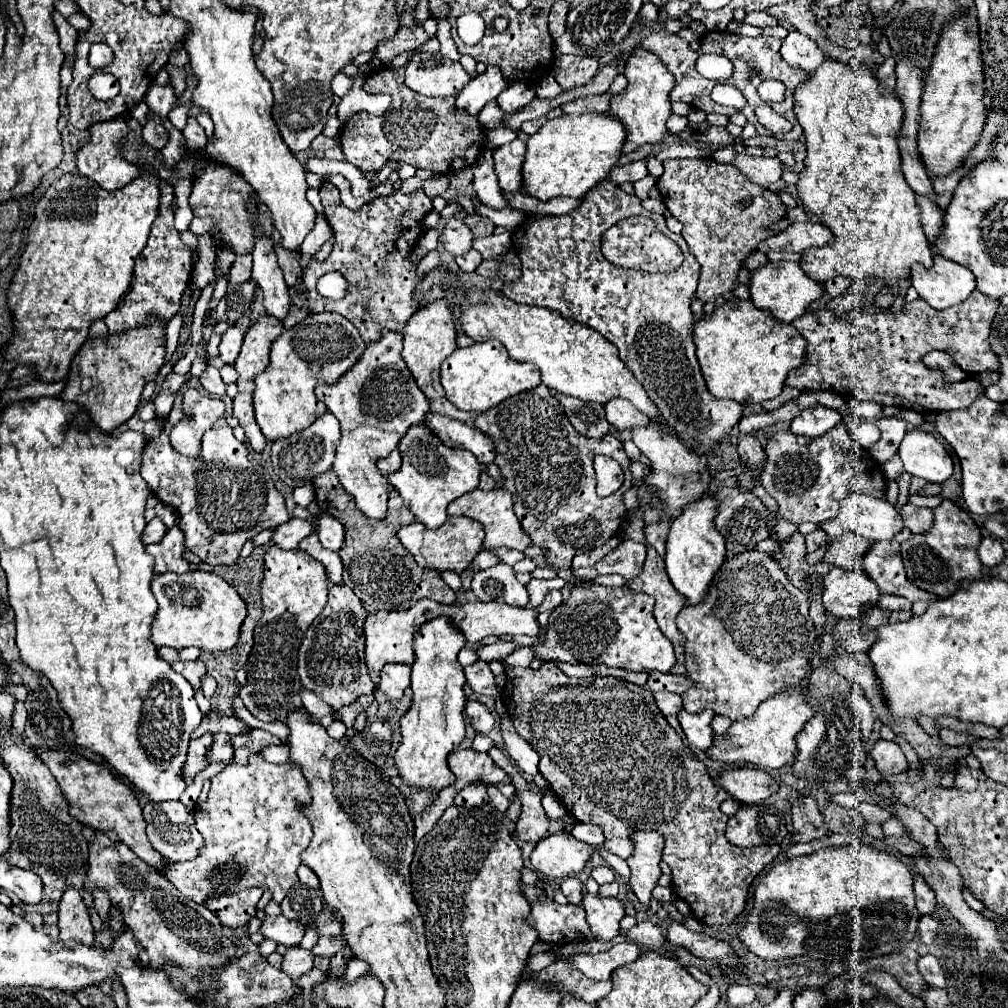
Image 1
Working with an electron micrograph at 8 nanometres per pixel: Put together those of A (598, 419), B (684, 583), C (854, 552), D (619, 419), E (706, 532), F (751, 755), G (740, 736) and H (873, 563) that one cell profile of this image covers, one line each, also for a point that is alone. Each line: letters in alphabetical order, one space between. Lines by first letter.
A
B E
C
D
F G
H

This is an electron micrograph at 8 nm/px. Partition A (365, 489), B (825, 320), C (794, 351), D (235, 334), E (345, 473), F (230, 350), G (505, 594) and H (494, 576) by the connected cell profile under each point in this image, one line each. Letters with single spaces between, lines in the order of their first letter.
A E
B
C
D F
G H

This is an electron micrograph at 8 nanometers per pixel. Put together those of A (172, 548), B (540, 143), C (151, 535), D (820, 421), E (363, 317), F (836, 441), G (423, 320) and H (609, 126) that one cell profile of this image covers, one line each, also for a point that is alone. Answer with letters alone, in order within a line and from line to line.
A
B H
C
D
E
F
G

